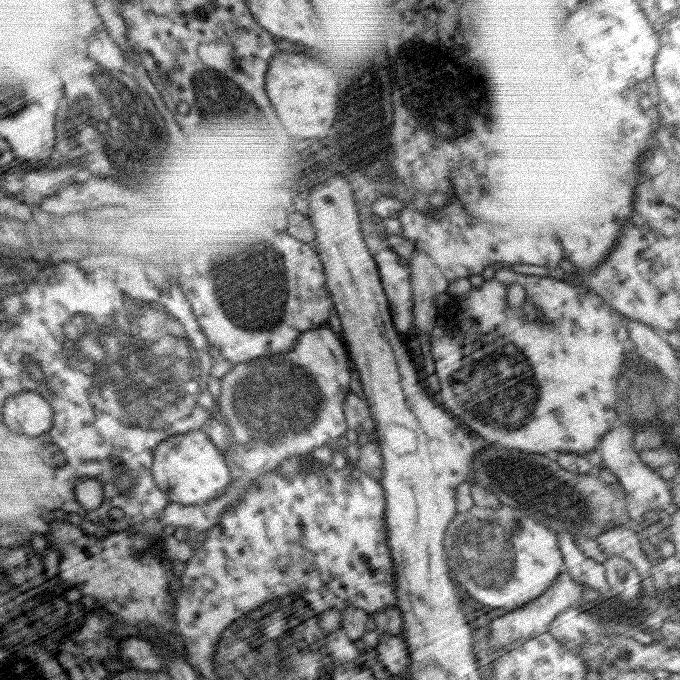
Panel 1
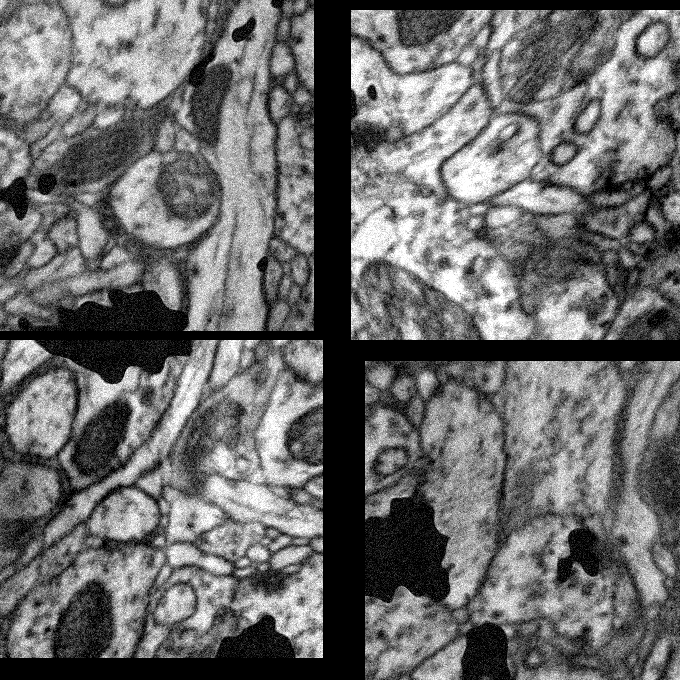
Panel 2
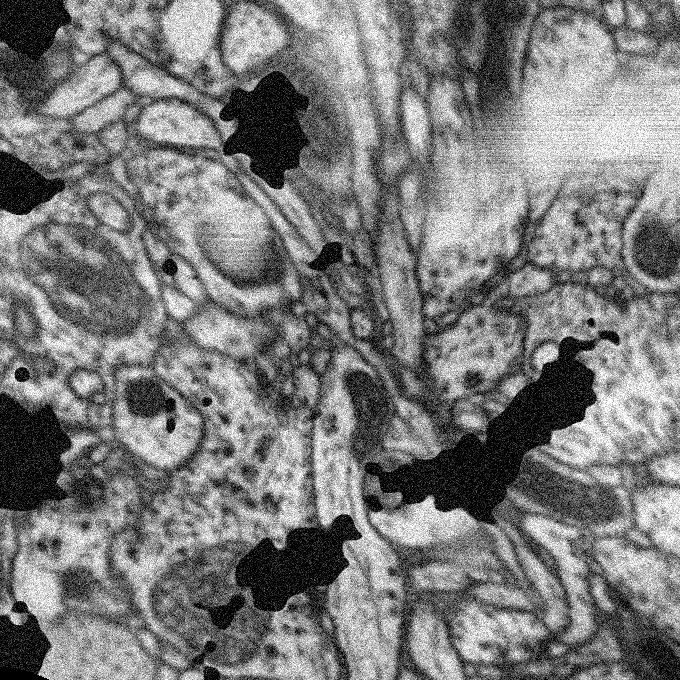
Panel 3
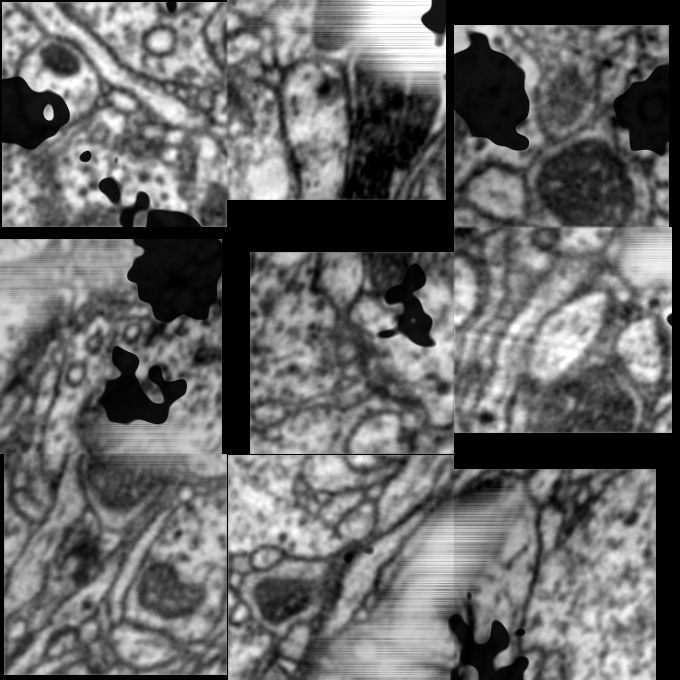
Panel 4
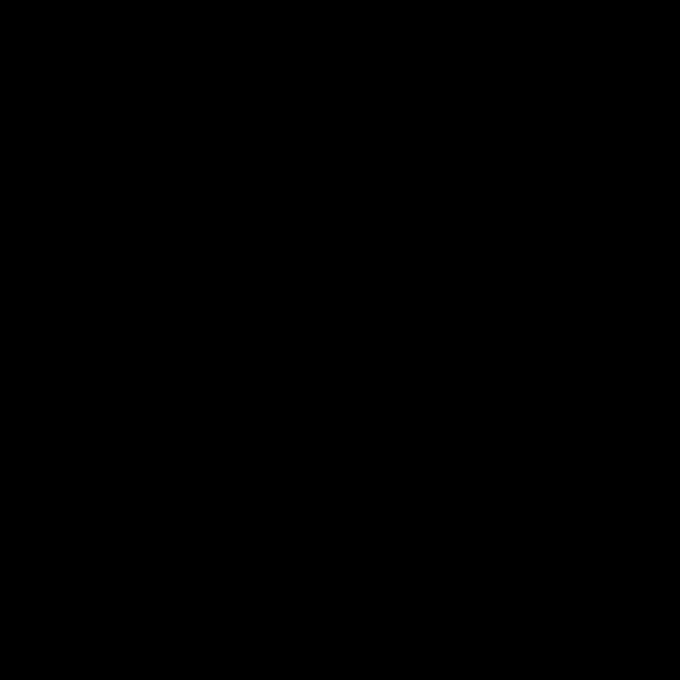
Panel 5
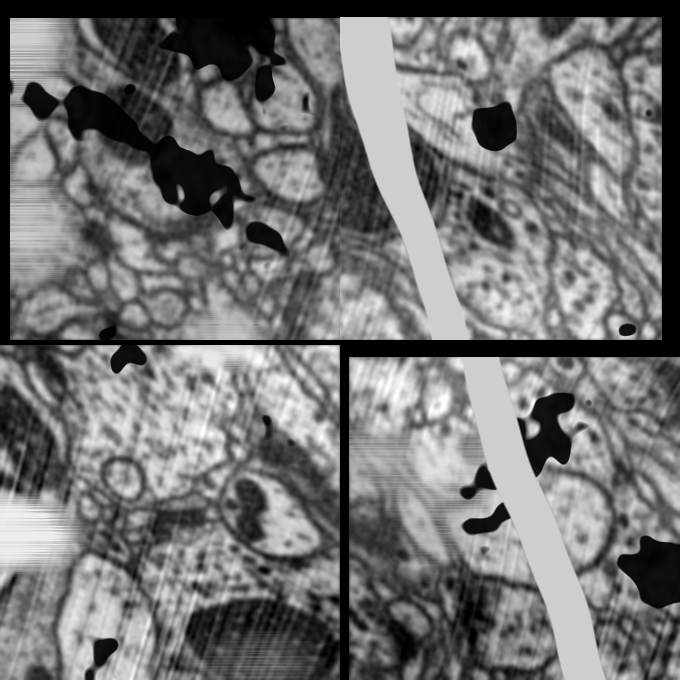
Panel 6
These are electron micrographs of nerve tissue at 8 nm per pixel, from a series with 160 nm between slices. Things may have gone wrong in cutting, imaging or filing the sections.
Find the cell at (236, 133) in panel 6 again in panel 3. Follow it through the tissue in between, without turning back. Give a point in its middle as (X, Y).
(100, 79)

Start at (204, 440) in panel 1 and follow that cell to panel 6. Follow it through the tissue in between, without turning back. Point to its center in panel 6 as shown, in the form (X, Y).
(261, 511)

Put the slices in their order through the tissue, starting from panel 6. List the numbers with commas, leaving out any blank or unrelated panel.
6, 4, 3, 2, 1

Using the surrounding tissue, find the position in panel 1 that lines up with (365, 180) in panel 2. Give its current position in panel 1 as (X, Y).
(307, 500)

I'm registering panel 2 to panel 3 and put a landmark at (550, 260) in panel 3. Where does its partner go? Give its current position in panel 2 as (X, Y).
(429, 648)

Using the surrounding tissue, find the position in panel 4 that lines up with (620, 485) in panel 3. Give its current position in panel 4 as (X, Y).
(248, 569)

